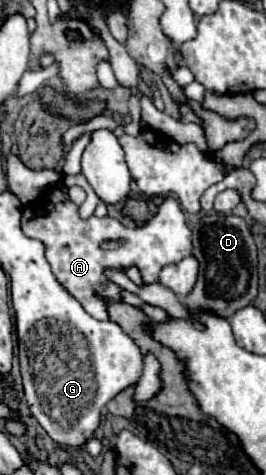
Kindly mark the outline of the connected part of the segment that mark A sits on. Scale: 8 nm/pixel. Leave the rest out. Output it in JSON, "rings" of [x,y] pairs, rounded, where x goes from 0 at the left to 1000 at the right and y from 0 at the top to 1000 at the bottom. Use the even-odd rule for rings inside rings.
{"rings":[[[222,389],[207,394],[207,402],[169,406],[169,415],[154,411],[132,427],[86,436],[79,478],[102,499],[147,503],[169,516],[169,541],[214,592],[312,642],[312,651],[335,663],[380,676],[402,672],[402,642],[387,629],[357,625],[357,617],[380,617],[402,629],[447,629],[455,617],[455,608],[432,596],[395,587],[387,579],[395,562],[462,566],[485,558],[515,558],[545,596],[590,596],[613,558],[665,554],[673,545],[718,537],[718,486],[695,474],[688,440],[643,411],[620,415],[620,423],[598,432],[590,453],[568,457],[538,478],[470,482],[425,457],[305,461],[289,448],[289,432],[267,427],[252,415],[252,394]],[[447,499],[470,503],[470,516],[455,516],[447,524],[372,520],[387,503]]]}

